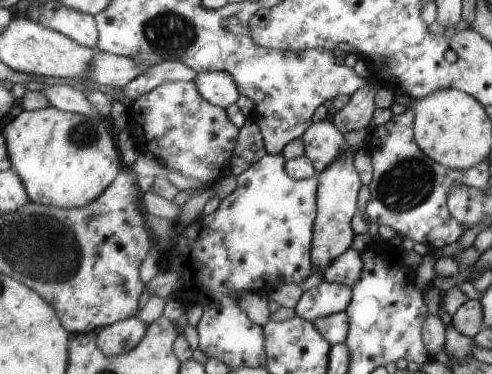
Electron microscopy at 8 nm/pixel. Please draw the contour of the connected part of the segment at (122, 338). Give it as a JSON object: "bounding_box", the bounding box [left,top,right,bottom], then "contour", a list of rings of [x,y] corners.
{"bounding_box":[95,315,148,356],"contour":[[[137,315],[128,317],[128,319],[118,320],[106,327],[95,336],[104,355],[114,356],[127,354],[132,351],[147,334],[148,323],[138,319]]]}

